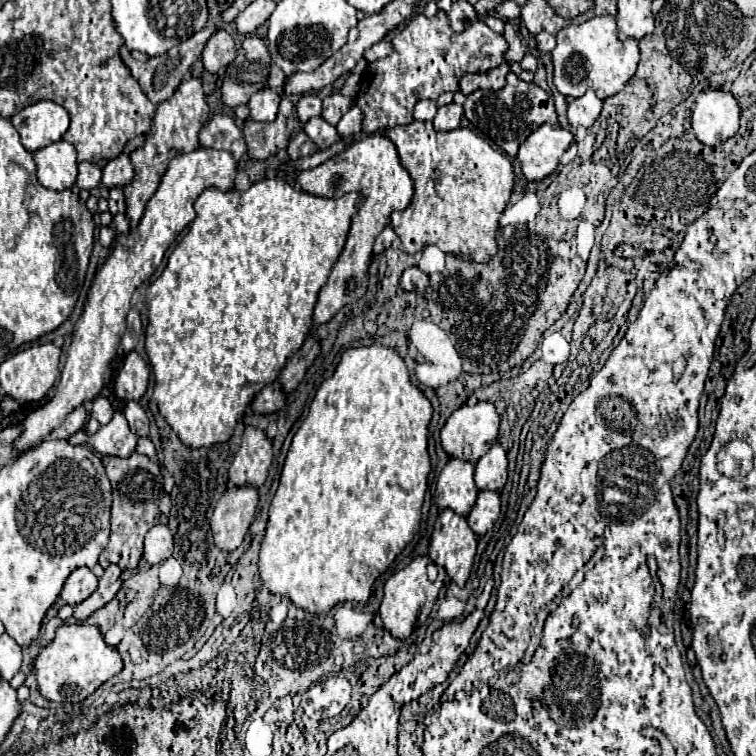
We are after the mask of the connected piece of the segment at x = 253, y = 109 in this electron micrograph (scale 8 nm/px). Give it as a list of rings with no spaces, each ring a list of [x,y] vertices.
[[[262,89],[262,91],[254,93],[248,101],[250,119],[254,119],[254,121],[274,121],[276,113],[278,113],[278,103],[280,103],[280,95],[272,89]]]

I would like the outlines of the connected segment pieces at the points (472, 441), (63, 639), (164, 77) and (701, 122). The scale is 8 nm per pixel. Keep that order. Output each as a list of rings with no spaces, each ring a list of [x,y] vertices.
[[[478,401],[474,407],[470,405],[462,405],[460,409],[456,409],[446,425],[442,427],[440,439],[442,439],[442,447],[450,457],[462,459],[462,461],[470,461],[476,463],[482,455],[486,455],[490,451],[490,447],[496,443],[498,437],[498,427],[500,427],[500,417],[496,413],[494,403],[488,401]]]
[[[62,625],[56,637],[34,659],[34,673],[38,679],[38,691],[48,701],[80,703],[94,693],[102,683],[114,677],[122,669],[118,651],[104,643],[102,633],[94,625]]]
[[[206,27],[206,29],[202,29],[200,33],[194,33],[194,35],[192,35],[190,39],[186,39],[184,43],[180,43],[178,47],[172,47],[168,53],[158,55],[158,57],[152,57],[152,59],[146,61],[146,63],[136,61],[126,47],[122,47],[120,53],[122,53],[124,63],[130,67],[132,75],[138,79],[138,83],[140,83],[142,91],[146,93],[146,97],[148,97],[154,105],[158,105],[158,103],[166,101],[168,97],[172,97],[174,91],[180,87],[180,83],[188,77],[188,73],[190,73],[194,61],[200,57],[200,53],[202,53],[202,49],[204,49],[204,43],[208,41],[208,37],[210,37],[214,31],[216,31],[216,27]]]
[[[706,87],[696,95],[692,109],[692,127],[696,139],[704,145],[716,145],[738,133],[740,105],[730,91]]]

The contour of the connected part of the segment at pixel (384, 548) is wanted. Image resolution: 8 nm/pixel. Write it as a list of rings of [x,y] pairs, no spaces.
[[[370,345],[370,347],[350,347],[344,351],[334,375],[326,379],[316,397],[310,403],[310,411],[302,421],[300,429],[296,431],[292,445],[288,449],[284,469],[280,475],[278,491],[270,503],[270,519],[266,527],[266,535],[260,549],[260,577],[264,587],[268,587],[276,595],[286,595],[292,599],[296,607],[302,607],[310,613],[330,611],[336,603],[344,601],[368,601],[372,593],[372,583],[390,567],[394,557],[404,549],[406,543],[412,541],[414,531],[420,529],[420,509],[424,503],[424,493],[428,487],[430,475],[430,457],[428,457],[428,425],[432,419],[432,405],[426,395],[410,381],[408,367],[400,357],[396,347],[384,345]]]

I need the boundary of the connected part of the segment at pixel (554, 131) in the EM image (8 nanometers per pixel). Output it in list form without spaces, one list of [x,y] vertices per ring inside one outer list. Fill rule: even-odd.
[[[542,125],[538,127],[518,149],[518,163],[528,181],[542,181],[554,173],[560,155],[574,141],[572,133],[562,127]]]

